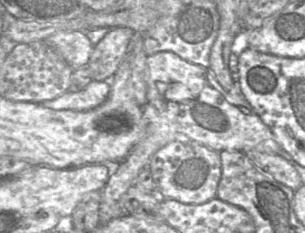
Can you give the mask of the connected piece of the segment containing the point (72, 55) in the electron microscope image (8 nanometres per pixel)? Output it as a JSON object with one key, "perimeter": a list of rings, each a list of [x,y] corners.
{"perimeter":[[[59,31],[46,41],[73,68],[88,65],[93,44],[83,31]]]}

